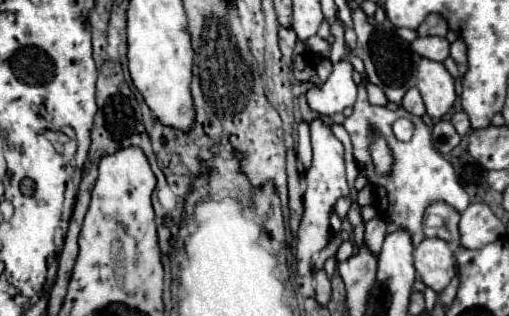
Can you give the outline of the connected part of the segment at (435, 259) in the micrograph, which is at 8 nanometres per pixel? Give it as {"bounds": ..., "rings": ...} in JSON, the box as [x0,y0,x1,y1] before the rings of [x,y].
{"bounds":[415,237,455,293],"rings":[[[439,237],[423,239],[415,247],[415,269],[427,287],[439,293],[447,281],[451,281],[455,257],[447,241]]]}

